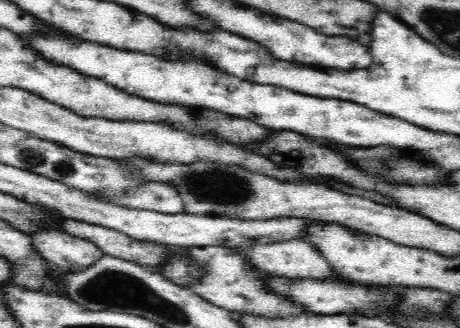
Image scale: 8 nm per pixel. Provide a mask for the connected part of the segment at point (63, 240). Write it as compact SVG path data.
M43 229L30 237L34 249L52 266L66 274L83 272L103 256L91 241L73 237L58 229Z

